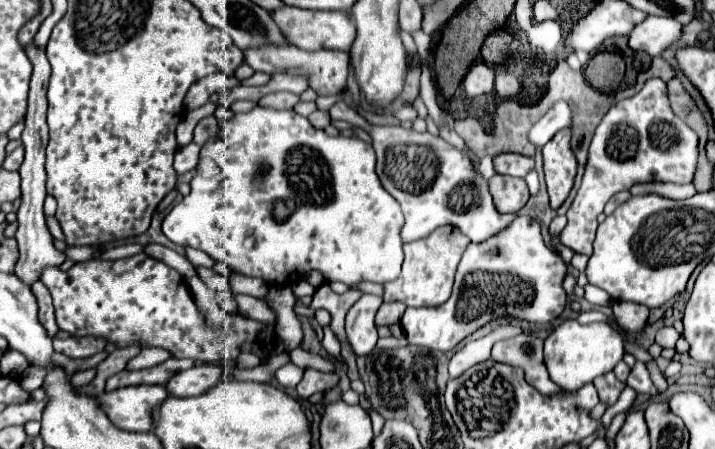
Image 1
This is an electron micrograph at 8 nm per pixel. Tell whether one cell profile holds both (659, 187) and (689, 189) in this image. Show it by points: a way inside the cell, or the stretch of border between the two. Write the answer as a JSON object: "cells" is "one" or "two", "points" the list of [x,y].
{"cells":"one","points":[[674,191]]}

